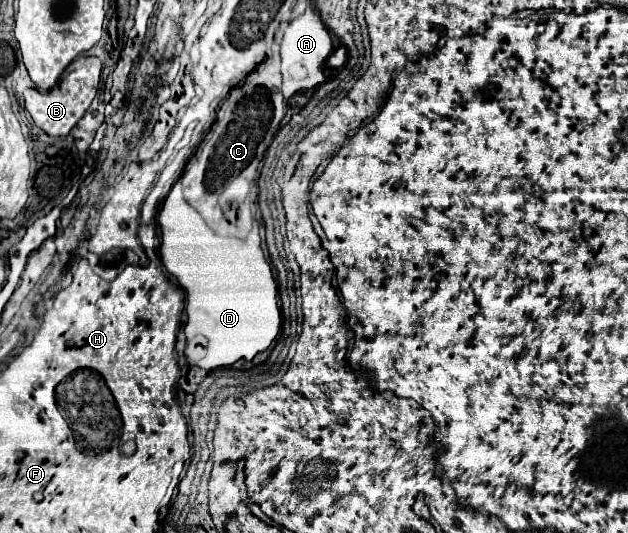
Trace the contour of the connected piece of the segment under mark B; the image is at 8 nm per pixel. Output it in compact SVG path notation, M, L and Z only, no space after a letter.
M81 55L65 67L65 71L61 73L61 77L53 89L49 89L49 91L39 91L35 87L25 89L23 91L25 109L33 117L35 125L53 137L65 137L73 129L73 125L83 117L83 113L89 109L89 105L97 93L97 87L99 87L101 67L103 65L101 65L99 57Z

